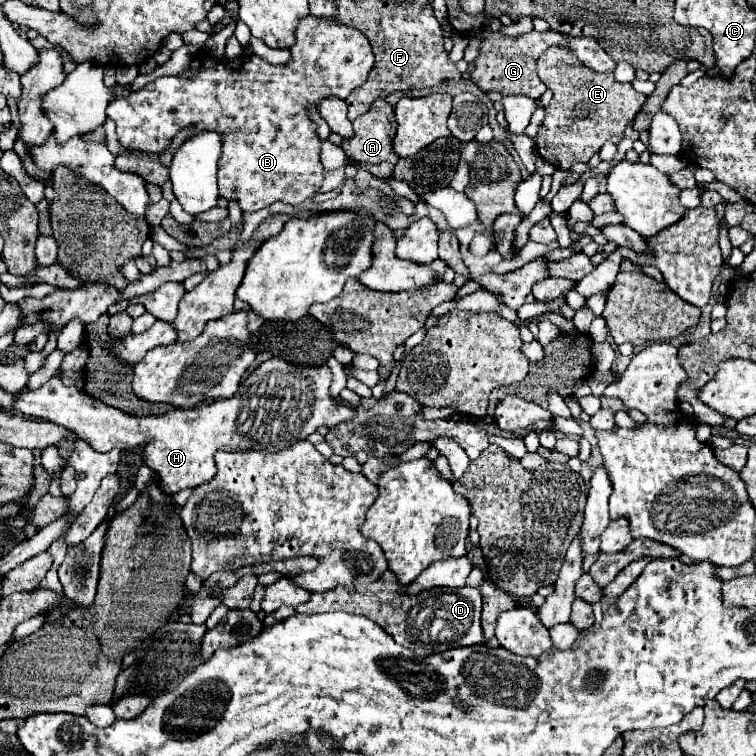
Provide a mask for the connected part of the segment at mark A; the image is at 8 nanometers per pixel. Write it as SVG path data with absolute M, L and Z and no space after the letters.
M377 98L363 116L353 120L353 130L355 134L351 138L343 138L341 148L345 150L345 154L355 162L355 166L369 170L373 176L389 178L393 172L393 166L399 160L399 156L393 152L393 138L397 132L395 108L385 98Z

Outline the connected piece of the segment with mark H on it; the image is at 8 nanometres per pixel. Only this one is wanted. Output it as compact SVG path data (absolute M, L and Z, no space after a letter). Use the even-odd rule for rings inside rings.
M273 356L239 384L235 396L195 408L173 408L157 416L133 416L83 394L75 386L63 386L61 376L53 376L39 390L17 394L17 410L31 418L73 428L73 432L87 440L97 452L141 448L145 464L159 474L163 492L175 494L183 488L209 482L217 474L215 452L219 450L279 452L299 440L307 440L319 426L333 428L351 420L357 410L349 404L339 404L337 398L331 396L331 382L333 374L327 364L297 366Z

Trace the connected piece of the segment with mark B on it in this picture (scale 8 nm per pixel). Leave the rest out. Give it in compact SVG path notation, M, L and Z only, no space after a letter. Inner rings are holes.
M307 16L301 20L297 42L291 48L291 62L285 66L269 66L259 56L237 56L233 60L221 56L211 58L197 54L187 72L177 76L161 76L127 98L115 98L109 102L107 116L117 124L117 138L125 148L161 152L169 140L189 124L195 124L195 132L215 130L223 136L223 154L219 160L219 194L227 200L237 200L243 212L257 212L281 200L285 204L301 204L303 200L319 194L323 184L323 164L320 160L321 140L317 136L317 124L309 120L305 104L317 106L325 96L347 98L353 88L367 80L373 66L373 50L369 40L355 28L341 26L329 18Z

